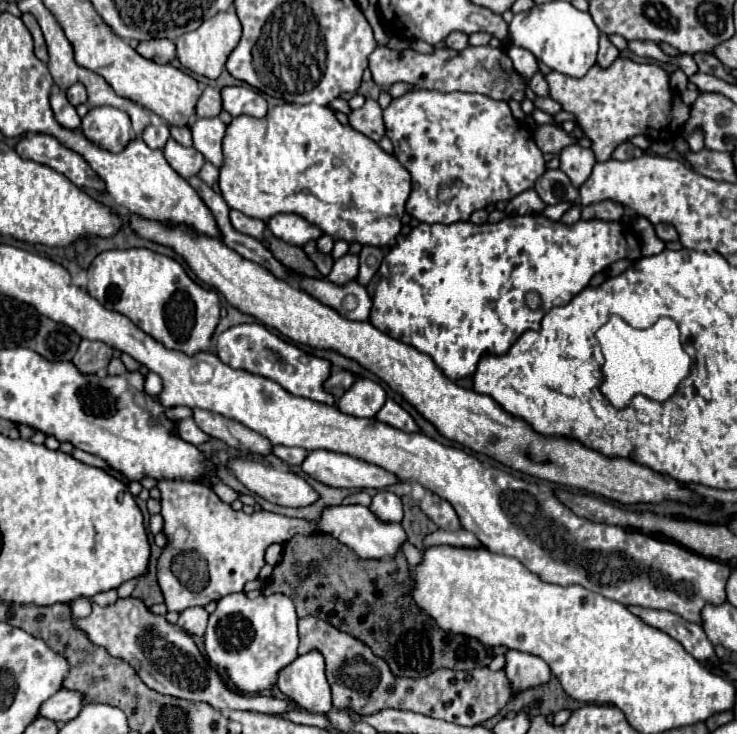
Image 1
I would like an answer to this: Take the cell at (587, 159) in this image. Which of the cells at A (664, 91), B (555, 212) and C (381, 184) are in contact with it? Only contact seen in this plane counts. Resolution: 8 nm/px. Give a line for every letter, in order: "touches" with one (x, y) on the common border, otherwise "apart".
A: touches (593, 153)
B: apart
C: apart

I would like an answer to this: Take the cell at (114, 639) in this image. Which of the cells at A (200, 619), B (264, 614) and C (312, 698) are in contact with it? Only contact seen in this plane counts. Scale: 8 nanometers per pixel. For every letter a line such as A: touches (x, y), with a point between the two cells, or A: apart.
A: touches (185, 631)
B: touches (249, 693)
C: touches (295, 701)

